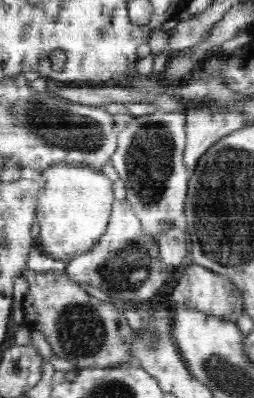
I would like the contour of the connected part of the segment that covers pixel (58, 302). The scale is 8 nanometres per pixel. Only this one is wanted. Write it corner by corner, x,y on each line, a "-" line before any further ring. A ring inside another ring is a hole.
25,266
22,271
23,279
29,283
28,291
24,293
24,321
32,330
40,330
45,335
52,351
57,357
67,359
79,369
104,368
117,364
133,363
130,354
130,343
133,342
132,329
127,324
123,312
119,312
113,303
101,301
85,292
81,284
71,281
66,272
51,270
35,272

